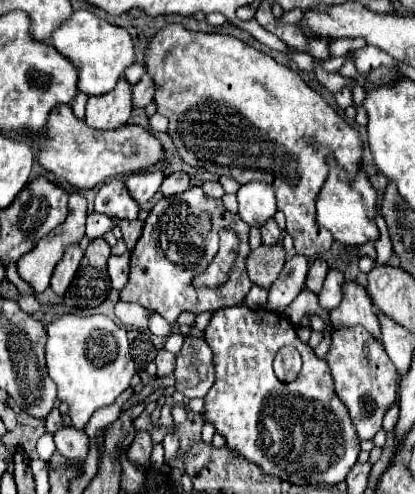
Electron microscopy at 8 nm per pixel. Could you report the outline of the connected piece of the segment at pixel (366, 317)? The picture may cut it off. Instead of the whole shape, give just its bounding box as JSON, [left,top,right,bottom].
[330,283,380,339]

